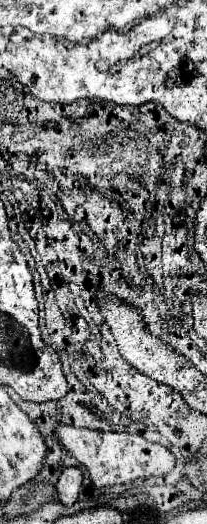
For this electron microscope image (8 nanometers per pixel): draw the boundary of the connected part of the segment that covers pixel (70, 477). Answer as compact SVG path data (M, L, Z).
M67 467L63 469L59 481L57 481L57 495L63 505L73 505L77 501L77 495L81 491L83 483L83 471L79 467Z

